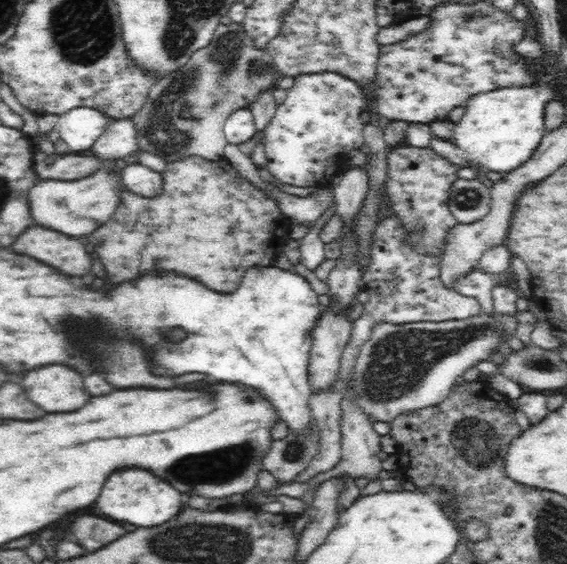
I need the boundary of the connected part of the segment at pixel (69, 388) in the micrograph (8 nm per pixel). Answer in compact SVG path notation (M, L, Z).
M48 364L30 370L20 384L28 398L46 412L78 410L90 400L86 388L82 390L82 376L64 364Z

